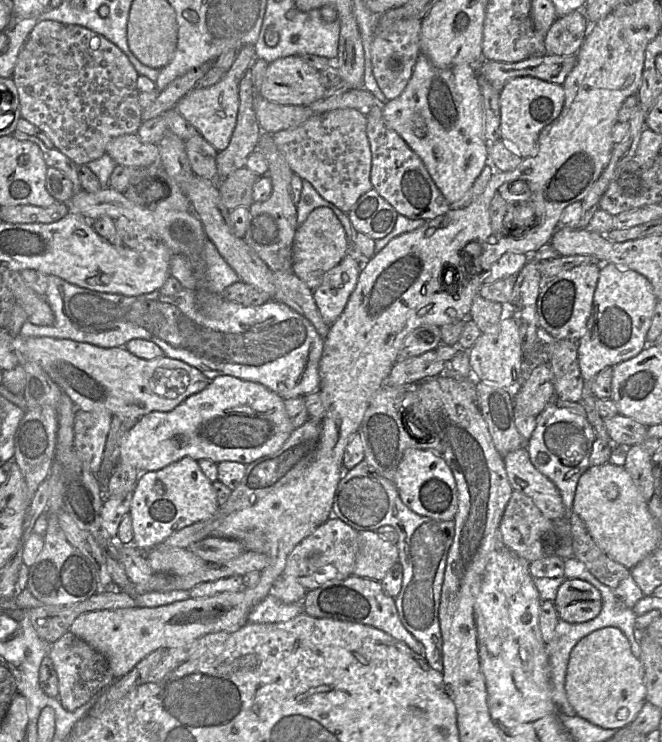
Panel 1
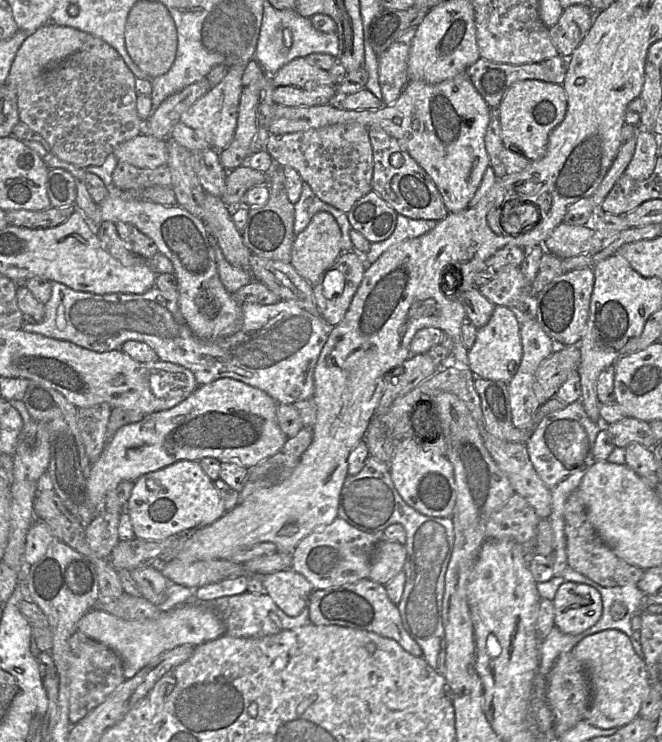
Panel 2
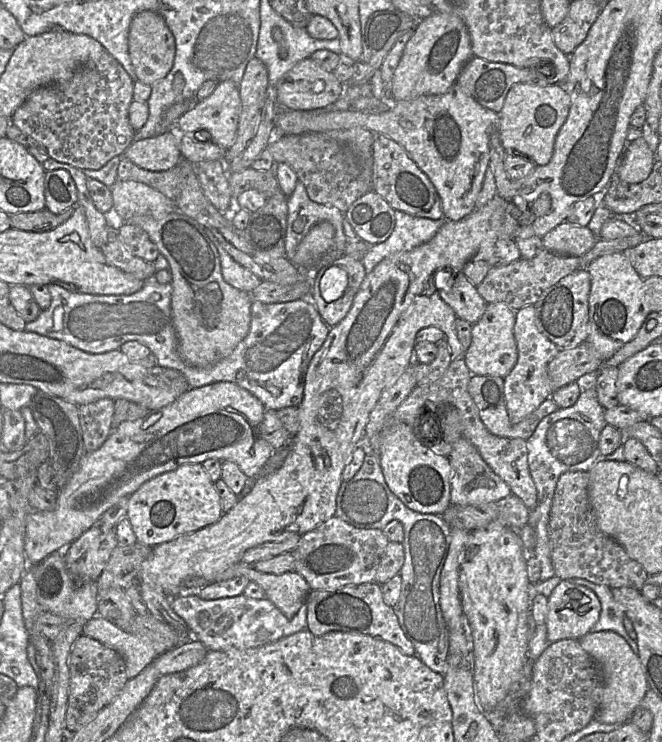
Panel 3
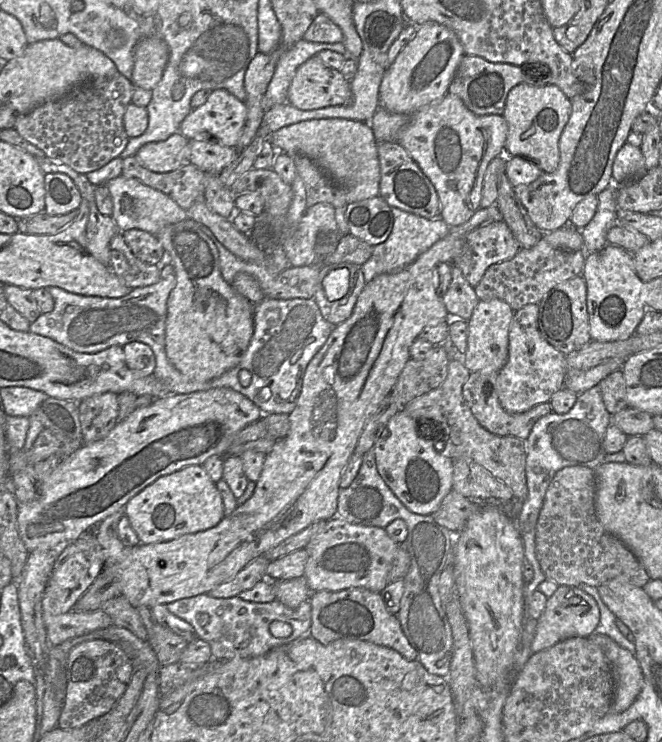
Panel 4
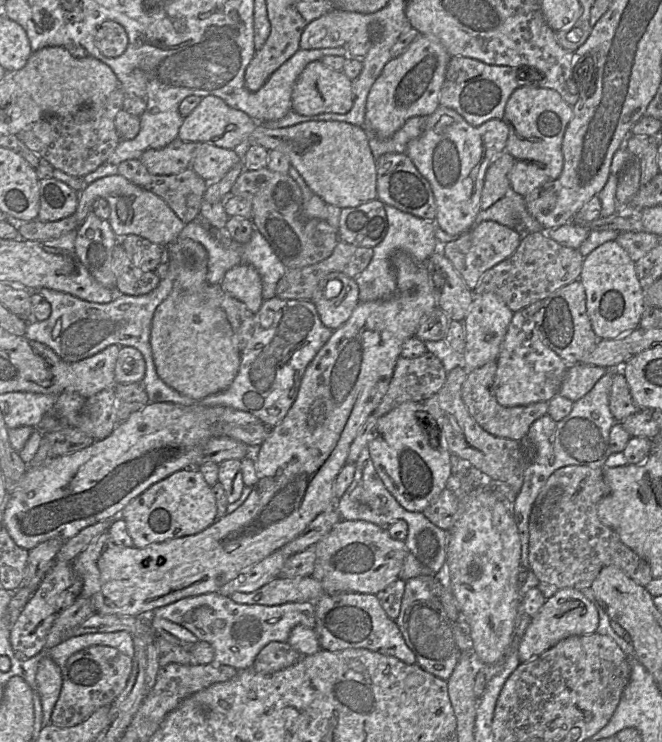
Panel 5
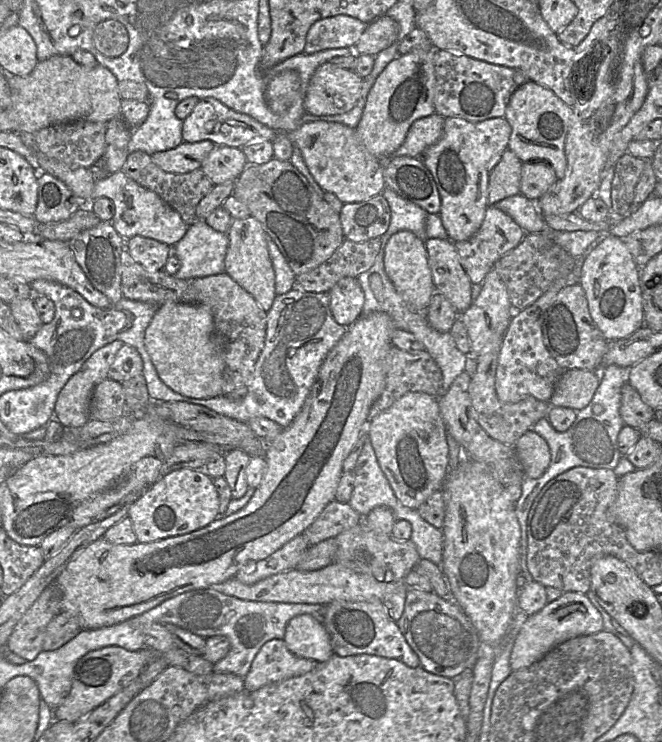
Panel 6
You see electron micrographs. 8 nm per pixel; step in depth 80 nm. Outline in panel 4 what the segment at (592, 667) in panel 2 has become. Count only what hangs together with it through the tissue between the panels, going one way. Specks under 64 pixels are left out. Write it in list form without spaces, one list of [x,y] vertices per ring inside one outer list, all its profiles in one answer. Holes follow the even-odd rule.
[[[599,633],[588,637],[603,650],[611,664],[615,692],[610,712],[621,713],[631,706],[641,691],[644,677],[639,663],[611,637]]]

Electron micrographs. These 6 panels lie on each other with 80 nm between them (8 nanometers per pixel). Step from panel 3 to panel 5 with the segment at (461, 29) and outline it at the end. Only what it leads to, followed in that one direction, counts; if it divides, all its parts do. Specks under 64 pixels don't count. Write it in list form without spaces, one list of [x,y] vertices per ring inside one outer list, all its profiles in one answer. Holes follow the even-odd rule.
[[[420,34],[396,58],[390,59],[372,85],[366,102],[364,128],[386,139],[414,116],[428,116],[440,105],[440,90],[451,56],[430,36]]]

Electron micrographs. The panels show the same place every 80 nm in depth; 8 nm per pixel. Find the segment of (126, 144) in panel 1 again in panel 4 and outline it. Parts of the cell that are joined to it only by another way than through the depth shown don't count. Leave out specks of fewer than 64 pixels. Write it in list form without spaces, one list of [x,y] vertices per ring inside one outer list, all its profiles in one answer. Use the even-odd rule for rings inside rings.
[[[176,132],[166,140],[149,142],[135,154],[138,163],[149,171],[167,173],[190,164],[189,139]]]

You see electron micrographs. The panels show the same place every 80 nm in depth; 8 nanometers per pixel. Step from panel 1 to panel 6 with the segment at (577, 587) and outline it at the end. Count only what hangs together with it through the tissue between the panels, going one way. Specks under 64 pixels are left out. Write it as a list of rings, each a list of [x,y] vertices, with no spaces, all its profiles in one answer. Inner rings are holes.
[[[563,592],[539,612],[530,615],[517,634],[510,656],[512,671],[526,668],[542,659],[550,650],[576,636],[595,634],[603,630],[603,618],[585,594]]]

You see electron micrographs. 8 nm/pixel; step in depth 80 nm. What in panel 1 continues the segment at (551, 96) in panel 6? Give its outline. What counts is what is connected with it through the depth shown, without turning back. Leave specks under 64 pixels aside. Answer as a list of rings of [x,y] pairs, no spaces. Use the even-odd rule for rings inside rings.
[[[531,76],[515,77],[509,80],[499,96],[500,139],[508,149],[522,158],[535,156],[538,152],[538,138],[544,127],[554,121],[564,105],[562,85],[550,83]]]

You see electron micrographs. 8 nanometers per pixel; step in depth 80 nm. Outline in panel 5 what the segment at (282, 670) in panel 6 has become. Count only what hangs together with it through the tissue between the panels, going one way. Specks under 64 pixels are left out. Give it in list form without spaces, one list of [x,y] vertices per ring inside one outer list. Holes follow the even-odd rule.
[[[272,641],[256,656],[252,668],[259,673],[274,673],[296,664],[303,656],[288,642]]]

